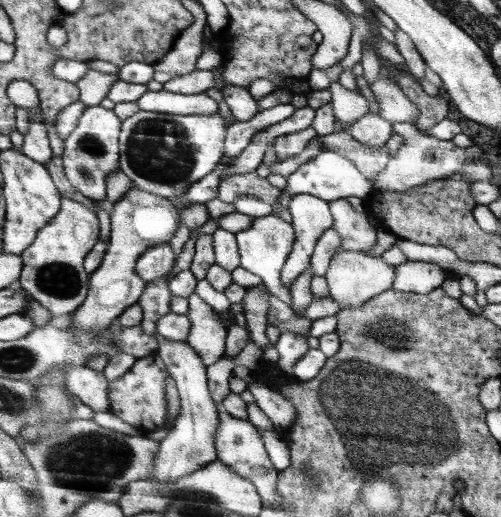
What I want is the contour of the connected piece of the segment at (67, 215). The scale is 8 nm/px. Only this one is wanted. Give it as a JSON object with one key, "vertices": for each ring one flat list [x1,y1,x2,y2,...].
{"vertices":[[63,198,57,216,20,253,23,266,16,285,31,293,39,304,49,309,51,316,71,315,85,302,90,289,90,273,86,271,85,259,99,241,99,225,96,211,90,211,77,201]]}

